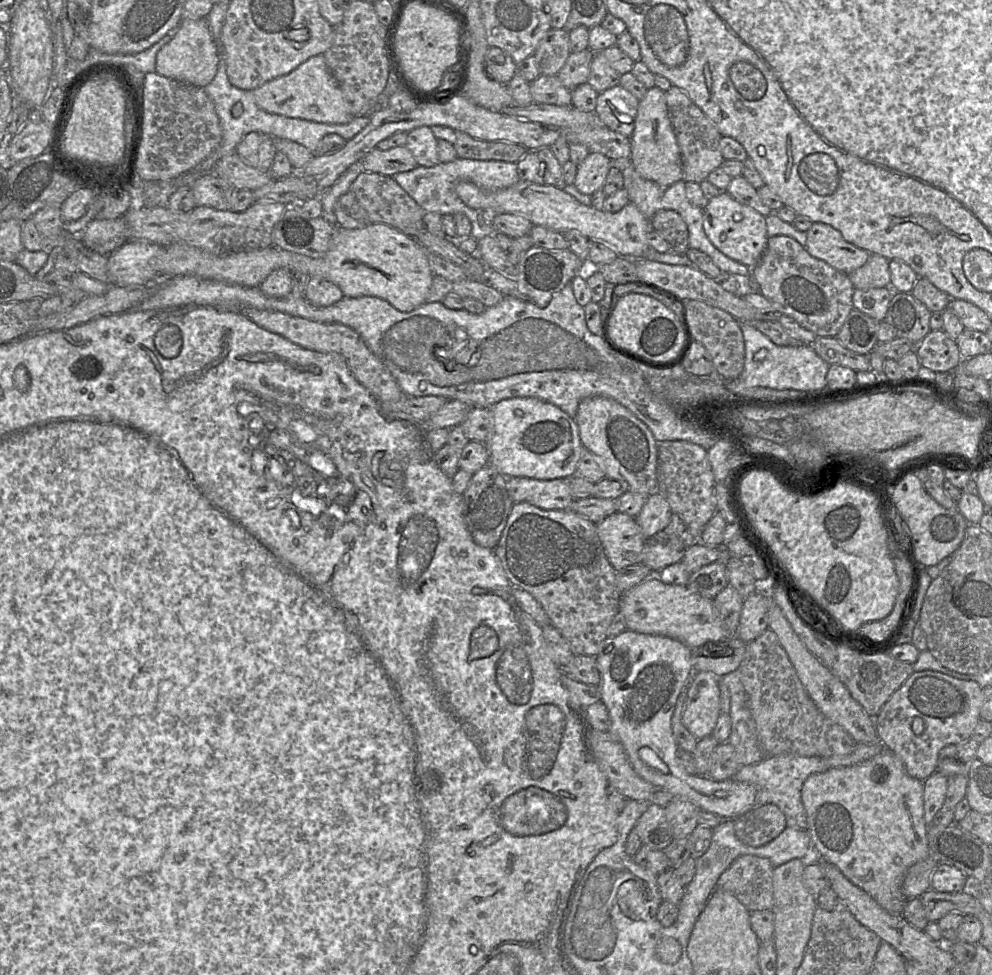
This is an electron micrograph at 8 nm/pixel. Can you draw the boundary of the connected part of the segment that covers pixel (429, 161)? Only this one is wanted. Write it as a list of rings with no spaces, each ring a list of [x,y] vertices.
[[[421,126],[407,133],[405,147],[412,153],[419,166],[433,167],[440,163],[437,140],[429,126]]]

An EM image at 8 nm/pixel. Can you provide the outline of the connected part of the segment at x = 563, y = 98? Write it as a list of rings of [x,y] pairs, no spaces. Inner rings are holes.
[[[539,75],[530,82],[530,93],[534,103],[572,105],[572,90],[564,86],[557,75]]]

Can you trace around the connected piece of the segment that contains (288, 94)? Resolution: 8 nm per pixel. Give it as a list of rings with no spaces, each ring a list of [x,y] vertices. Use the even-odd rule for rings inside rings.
[[[323,54],[312,56],[290,73],[264,83],[253,94],[256,104],[272,114],[325,124],[346,124],[354,118]]]

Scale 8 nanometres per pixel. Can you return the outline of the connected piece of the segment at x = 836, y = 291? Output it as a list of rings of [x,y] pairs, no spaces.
[[[790,236],[768,237],[763,254],[751,268],[751,274],[760,286],[760,293],[773,302],[780,313],[792,317],[817,336],[836,337],[854,309],[854,286],[848,274],[813,257]]]

